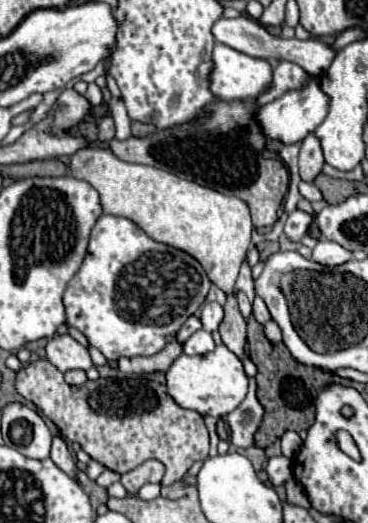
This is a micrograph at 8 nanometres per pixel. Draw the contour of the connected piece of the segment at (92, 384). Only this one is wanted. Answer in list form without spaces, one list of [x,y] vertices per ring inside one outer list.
[[[40,358],[18,370],[16,390],[26,400],[34,402],[36,408],[40,408],[58,426],[66,440],[78,442],[80,448],[90,454],[90,458],[118,474],[126,474],[142,462],[156,458],[166,466],[162,486],[170,486],[176,480],[182,480],[196,460],[208,458],[208,430],[204,424],[204,416],[178,406],[174,398],[166,392],[166,386],[162,386],[160,382],[148,378],[98,378],[74,388],[66,384],[64,374],[58,372],[56,366],[52,366],[46,358]]]

